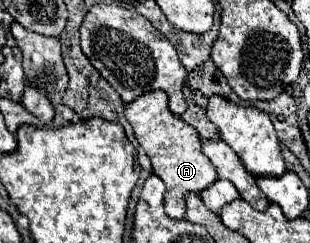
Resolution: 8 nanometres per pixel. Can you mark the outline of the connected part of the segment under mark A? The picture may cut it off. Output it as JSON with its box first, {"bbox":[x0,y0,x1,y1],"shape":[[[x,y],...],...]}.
{"bbox":[124,91,218,219],"shape":[[[150,91],[150,93],[140,95],[138,99],[126,105],[124,115],[130,121],[140,147],[150,157],[154,173],[166,185],[166,195],[164,195],[166,213],[172,219],[184,219],[186,217],[186,195],[200,193],[218,179],[216,169],[212,167],[210,159],[202,153],[198,131],[190,127],[188,123],[184,123],[180,117],[170,113],[168,95],[164,95],[164,91]]]}

